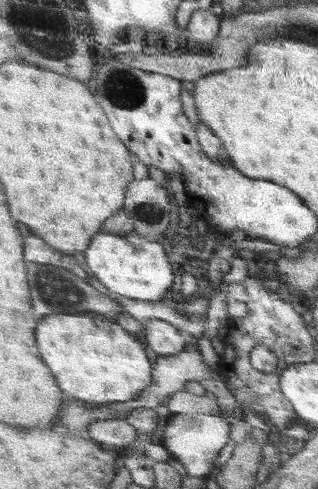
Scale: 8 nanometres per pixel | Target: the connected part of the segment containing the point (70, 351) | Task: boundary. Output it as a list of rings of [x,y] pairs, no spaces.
[[[98,313],[45,317],[38,327],[38,343],[62,389],[90,404],[132,401],[153,384],[155,363],[148,357],[142,341]]]

